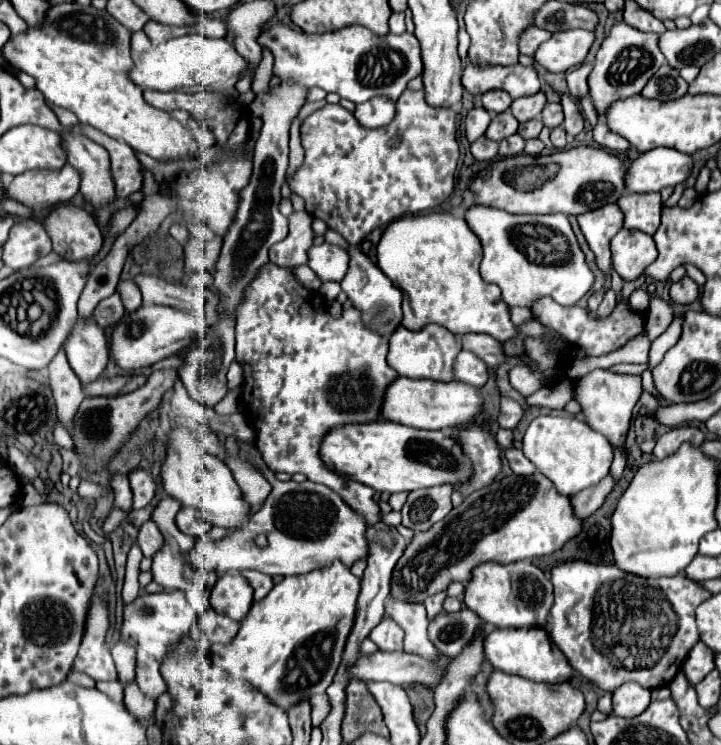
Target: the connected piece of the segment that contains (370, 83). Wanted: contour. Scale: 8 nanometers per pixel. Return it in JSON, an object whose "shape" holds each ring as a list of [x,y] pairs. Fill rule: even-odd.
{"shape":[[[271,24],[257,38],[261,48],[269,48],[275,64],[273,74],[279,80],[295,80],[305,88],[321,88],[335,92],[355,104],[367,102],[373,96],[391,96],[393,100],[405,90],[407,82],[423,72],[421,48],[415,34],[375,36],[367,28],[351,26],[339,32],[311,36],[285,24]]]}

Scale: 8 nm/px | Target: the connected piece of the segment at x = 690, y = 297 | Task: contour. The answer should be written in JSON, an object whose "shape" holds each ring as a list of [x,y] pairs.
{"shape":[[[685,276],[681,282],[671,284],[669,296],[671,296],[671,302],[685,306],[685,304],[691,304],[691,302],[697,300],[697,296],[699,296],[699,286],[697,286],[689,276]]]}

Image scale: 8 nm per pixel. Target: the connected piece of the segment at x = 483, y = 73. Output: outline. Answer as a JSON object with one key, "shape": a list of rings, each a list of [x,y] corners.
{"shape":[[[467,64],[467,70],[461,78],[463,86],[473,94],[485,94],[489,90],[505,90],[511,98],[531,96],[539,92],[539,78],[533,66],[509,66],[509,68],[475,68],[473,64]]]}

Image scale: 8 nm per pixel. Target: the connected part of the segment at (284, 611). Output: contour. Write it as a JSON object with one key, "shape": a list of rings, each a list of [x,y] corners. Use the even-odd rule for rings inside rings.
{"shape":[[[341,562],[301,576],[285,576],[263,600],[251,606],[249,614],[239,622],[237,636],[229,644],[211,646],[211,660],[215,668],[231,678],[247,680],[257,692],[263,692],[271,704],[283,708],[285,712],[299,704],[299,700],[309,700],[315,694],[323,694],[333,682],[347,636],[353,626],[359,584],[361,580],[355,578],[351,570],[347,570]]]}

